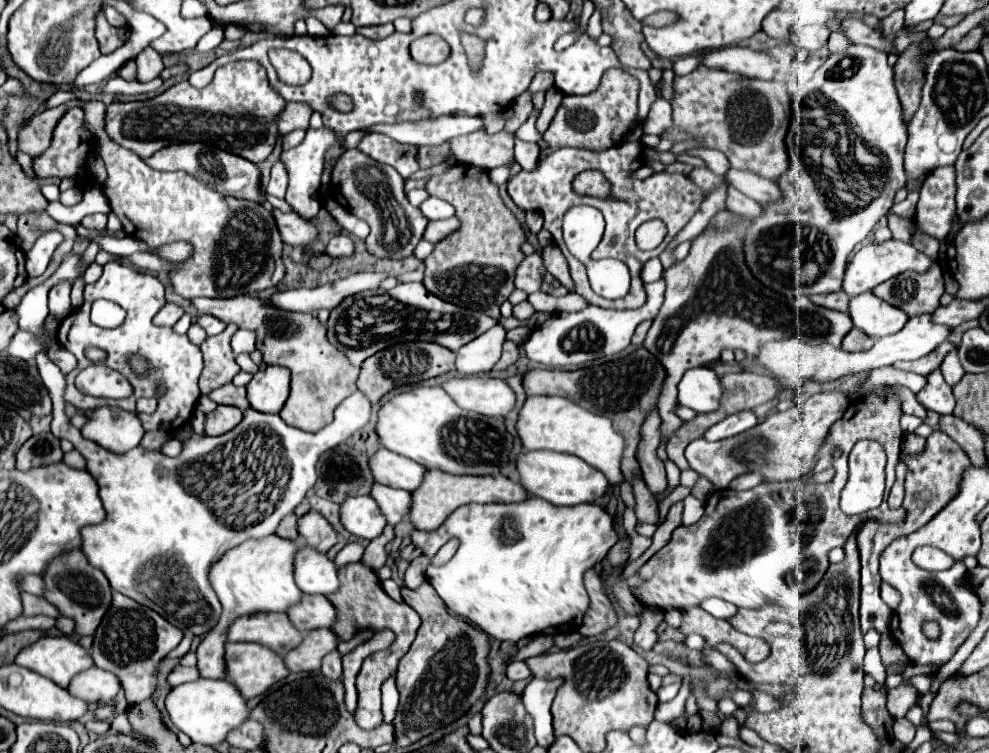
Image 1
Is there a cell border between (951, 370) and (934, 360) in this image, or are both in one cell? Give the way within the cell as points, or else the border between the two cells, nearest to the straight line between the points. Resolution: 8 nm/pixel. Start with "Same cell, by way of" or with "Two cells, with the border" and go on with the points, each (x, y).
Two cells, with the border (939, 369), (939, 367), (942, 365), (942, 362), (947, 358), (947, 355), (950, 355), (951, 353), (953, 353), (955, 349), (957, 349)

